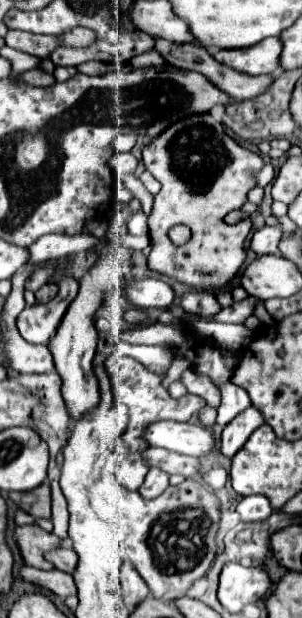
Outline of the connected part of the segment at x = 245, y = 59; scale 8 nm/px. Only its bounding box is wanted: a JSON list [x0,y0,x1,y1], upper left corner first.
[214,38,282,76]

